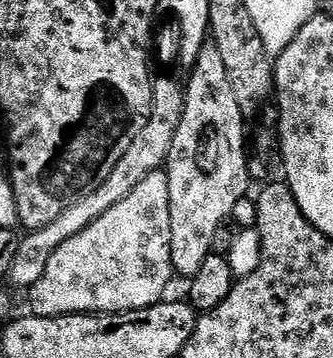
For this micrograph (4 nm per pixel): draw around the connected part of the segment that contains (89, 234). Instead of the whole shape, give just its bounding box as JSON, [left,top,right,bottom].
[29,171,173,316]

